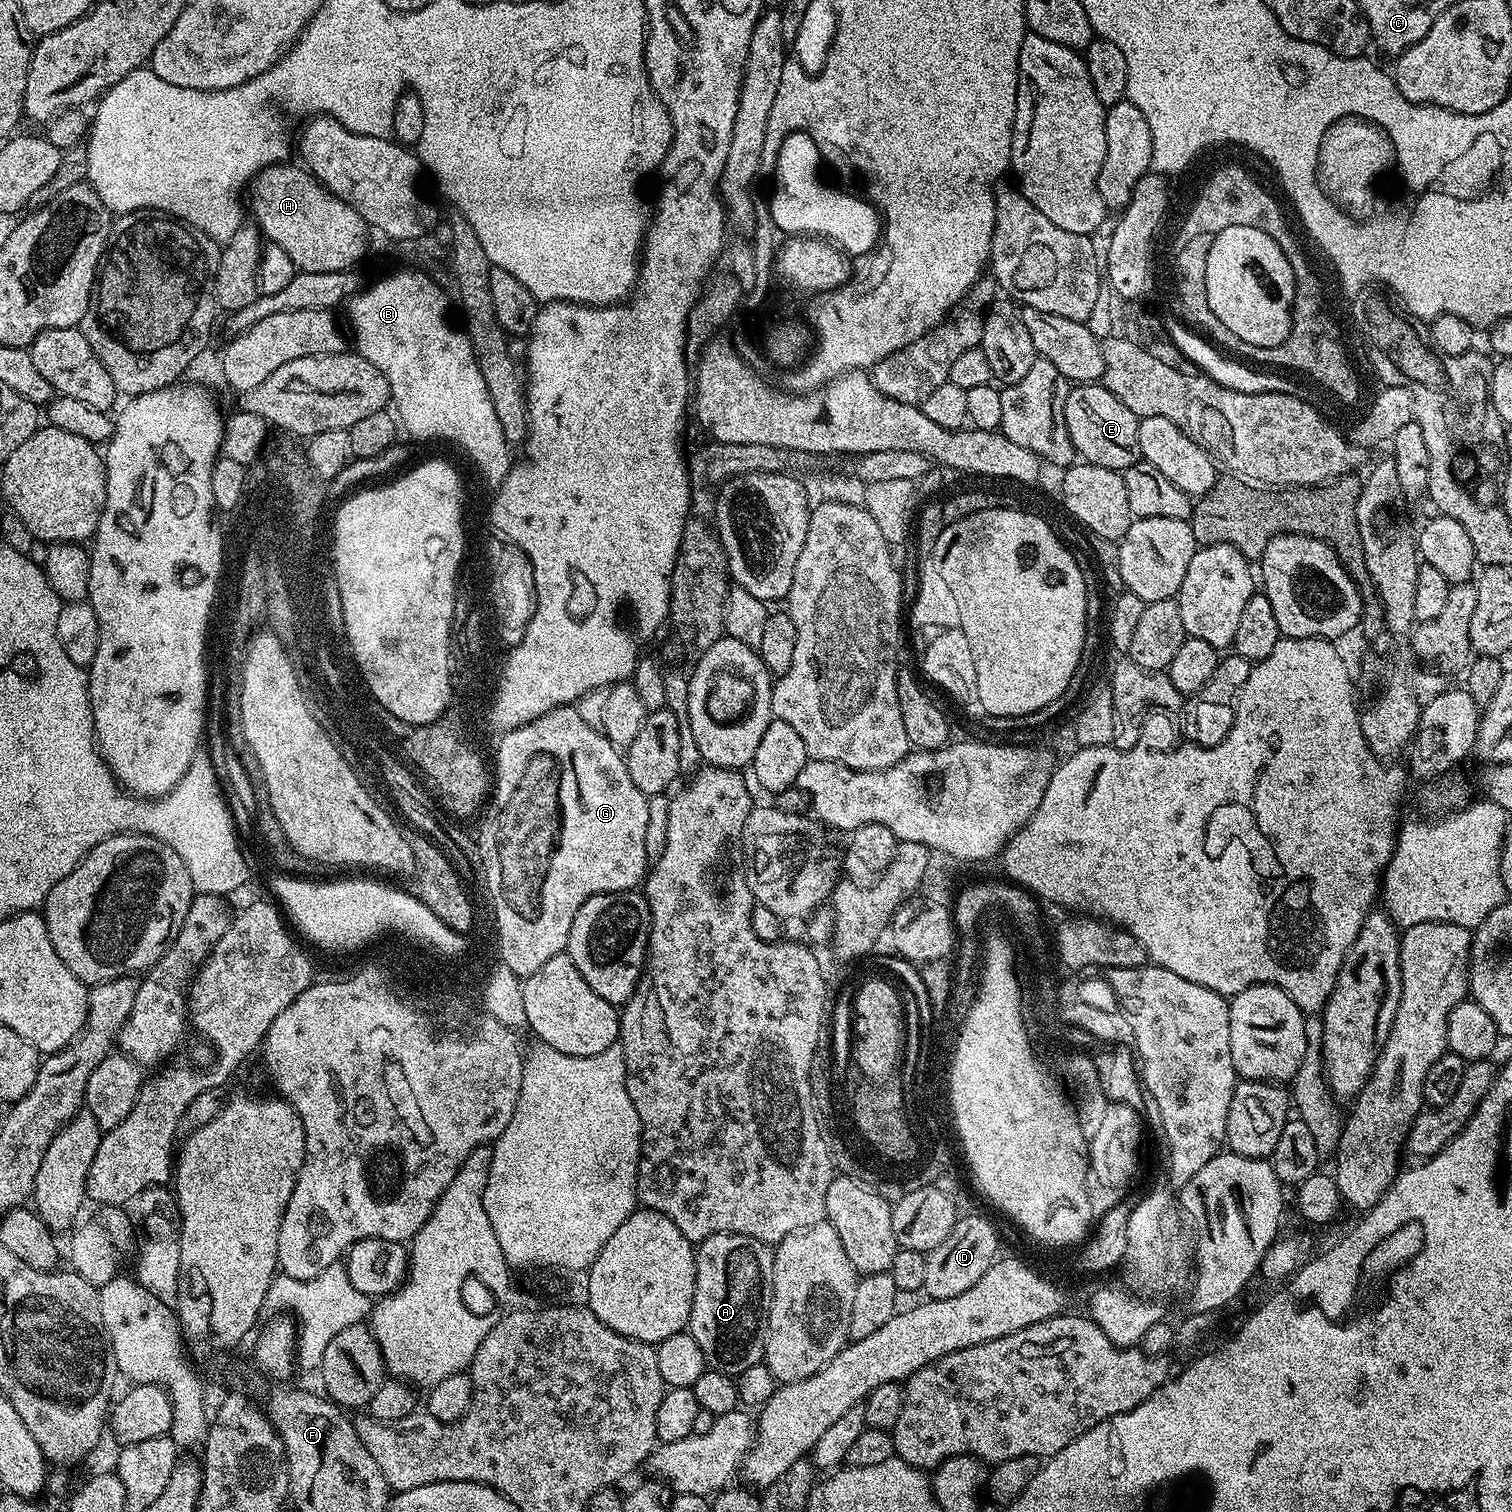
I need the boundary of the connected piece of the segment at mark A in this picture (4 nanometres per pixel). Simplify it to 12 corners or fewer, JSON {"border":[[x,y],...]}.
{"border":[[699,1241],[688,1328],[733,1378],[764,1359],[773,1249]]}

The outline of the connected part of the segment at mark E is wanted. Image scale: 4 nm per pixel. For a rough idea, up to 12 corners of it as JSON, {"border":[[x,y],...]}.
{"border":[[1100,382],[1069,387],[1066,430],[1083,463],[1141,459],[1141,417]]}

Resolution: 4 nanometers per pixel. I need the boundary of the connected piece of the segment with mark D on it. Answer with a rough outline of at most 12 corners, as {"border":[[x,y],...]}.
{"border":[[964,1216],[926,1255],[925,1297],[970,1290],[997,1259],[996,1228]]}

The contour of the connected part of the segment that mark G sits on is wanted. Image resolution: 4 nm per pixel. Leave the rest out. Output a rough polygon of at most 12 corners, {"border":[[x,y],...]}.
{"border":[[574,706],[499,738],[481,864],[503,967],[650,867],[649,797]]}

